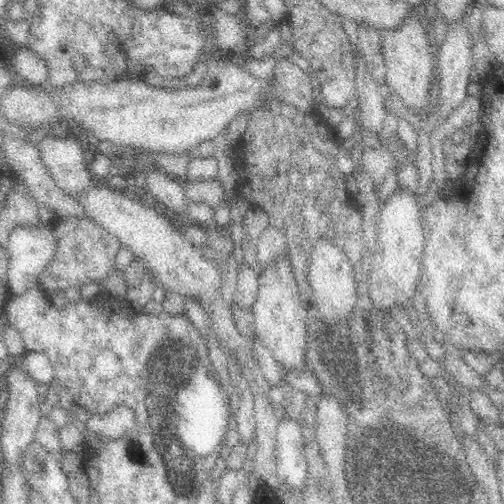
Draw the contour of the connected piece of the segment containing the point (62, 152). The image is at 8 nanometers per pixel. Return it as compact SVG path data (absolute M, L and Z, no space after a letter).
M51 133L36 145L50 176L66 194L77 195L94 180L84 164L86 146L77 138L64 139Z

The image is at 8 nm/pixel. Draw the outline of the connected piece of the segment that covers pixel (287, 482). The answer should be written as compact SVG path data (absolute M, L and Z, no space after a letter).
M280 419L277 429L276 476L290 492L300 492L308 475L304 440L300 427L296 423Z

